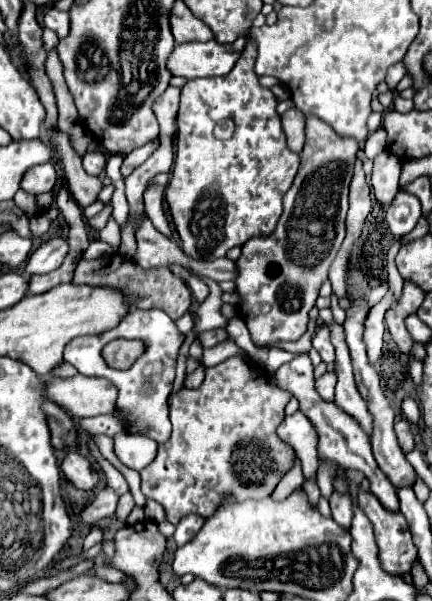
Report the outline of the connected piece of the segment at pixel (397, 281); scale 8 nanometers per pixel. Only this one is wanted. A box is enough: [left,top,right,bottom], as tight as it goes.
[386,238,404,301]

